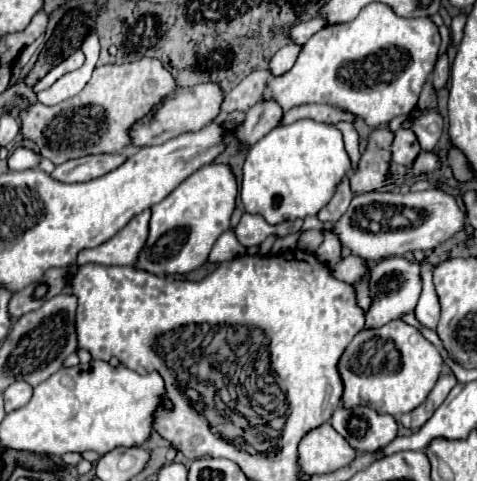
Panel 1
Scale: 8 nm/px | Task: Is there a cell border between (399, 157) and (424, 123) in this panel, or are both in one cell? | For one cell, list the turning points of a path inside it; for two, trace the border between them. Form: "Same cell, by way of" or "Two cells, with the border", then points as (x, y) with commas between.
Two cells, with the border (403, 126), (412, 129), (415, 132), (415, 135), (417, 135), (417, 139), (421, 144), (422, 151)

